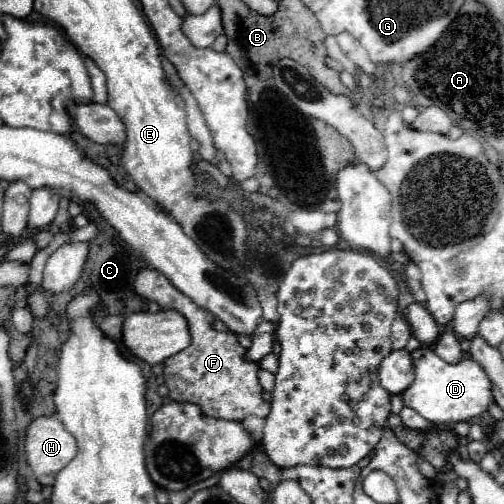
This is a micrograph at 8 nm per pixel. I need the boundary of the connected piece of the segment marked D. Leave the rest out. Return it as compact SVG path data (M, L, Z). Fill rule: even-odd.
M429 346L417 348L415 352L411 352L411 358L415 364L415 380L403 392L403 404L417 410L425 420L437 426L455 424L461 420L469 422L481 416L483 412L487 412L491 404L495 404L491 392L493 384L479 362L471 358L463 358L457 364L449 364L441 360Z

